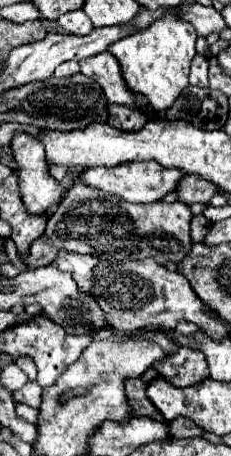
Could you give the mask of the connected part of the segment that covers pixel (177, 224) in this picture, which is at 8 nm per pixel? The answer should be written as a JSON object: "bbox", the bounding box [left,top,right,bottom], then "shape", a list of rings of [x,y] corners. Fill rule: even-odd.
{"bbox":[22,181,194,269],"shape":[[[76,181],[76,185],[64,195],[58,209],[50,215],[44,235],[32,243],[30,255],[22,257],[22,261],[30,269],[36,269],[51,264],[54,257],[66,249],[72,253],[92,255],[102,261],[144,261],[150,257],[160,265],[166,265],[168,261],[182,265],[194,245],[190,237],[190,221],[192,211],[186,203],[154,201],[150,205],[130,205],[120,197],[106,195],[100,189],[90,189]],[[170,237],[180,241],[180,251],[172,251],[168,247]]]}

